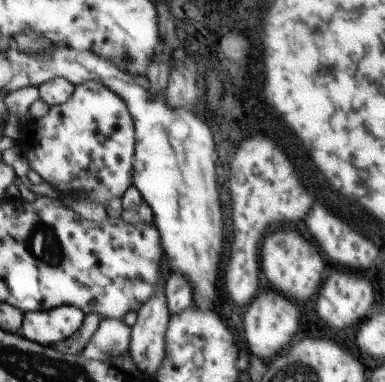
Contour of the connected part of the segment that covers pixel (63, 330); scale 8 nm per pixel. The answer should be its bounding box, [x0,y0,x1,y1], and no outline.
[19,306,84,346]

